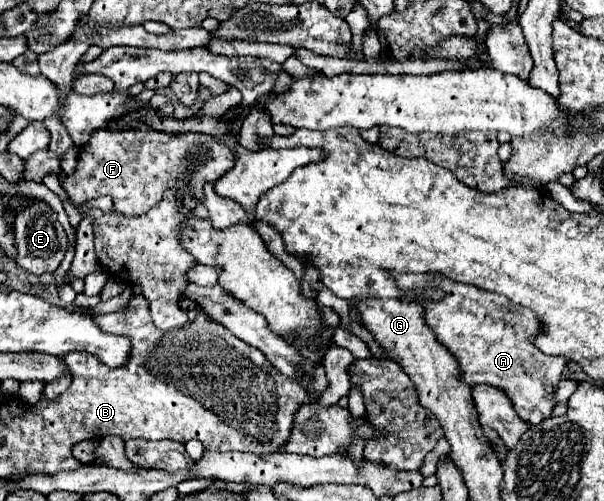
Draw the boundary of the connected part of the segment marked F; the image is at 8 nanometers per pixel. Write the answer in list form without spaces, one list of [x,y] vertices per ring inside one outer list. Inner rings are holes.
[[[135,126],[135,130],[97,130],[91,140],[79,148],[79,160],[73,174],[68,175],[63,183],[64,189],[74,204],[110,196],[113,198],[115,210],[131,216],[145,214],[151,206],[159,202],[163,192],[169,186],[177,190],[183,184],[189,184],[197,196],[201,196],[201,188],[205,182],[219,180],[227,170],[235,164],[233,152],[217,138],[207,138],[205,134],[183,134],[183,138],[171,138],[171,134],[159,134],[155,130],[143,130],[143,126]]]

